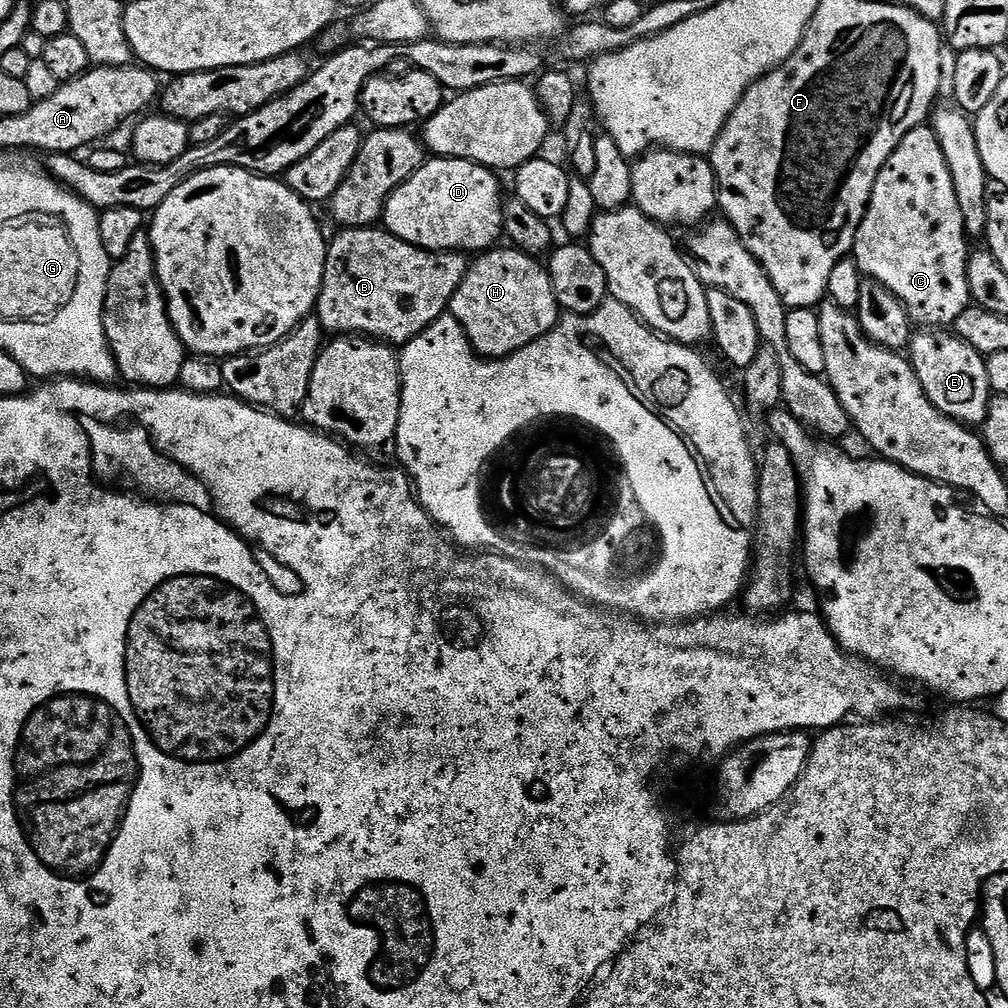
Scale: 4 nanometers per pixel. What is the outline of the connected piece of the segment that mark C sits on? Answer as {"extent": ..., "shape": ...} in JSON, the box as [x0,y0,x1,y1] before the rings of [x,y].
{"extent":[851,126,970,326],"shape":[[[921,126],[910,130],[906,138],[890,154],[890,158],[882,166],[878,178],[872,187],[868,210],[860,219],[860,225],[856,231],[856,241],[852,244],[851,255],[854,257],[856,265],[860,267],[861,273],[869,280],[882,282],[886,290],[890,290],[902,302],[902,306],[907,310],[909,318],[916,326],[952,326],[955,325],[958,314],[970,306],[968,294],[968,283],[966,282],[966,265],[970,248],[967,248],[969,239],[966,237],[964,223],[962,222],[962,210],[958,210],[958,196],[954,194],[954,180],[950,178],[950,166],[946,166],[946,154],[942,154],[942,146],[938,146],[938,138],[934,134],[931,126]]]}

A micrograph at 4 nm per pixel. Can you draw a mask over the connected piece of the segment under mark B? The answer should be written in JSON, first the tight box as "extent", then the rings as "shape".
{"extent":[314,226,470,346],"shape":[[[376,226],[339,234],[331,237],[328,245],[320,296],[314,309],[320,327],[328,334],[363,334],[389,346],[403,346],[449,311],[452,295],[470,267],[469,257],[463,252],[430,252]]]}

